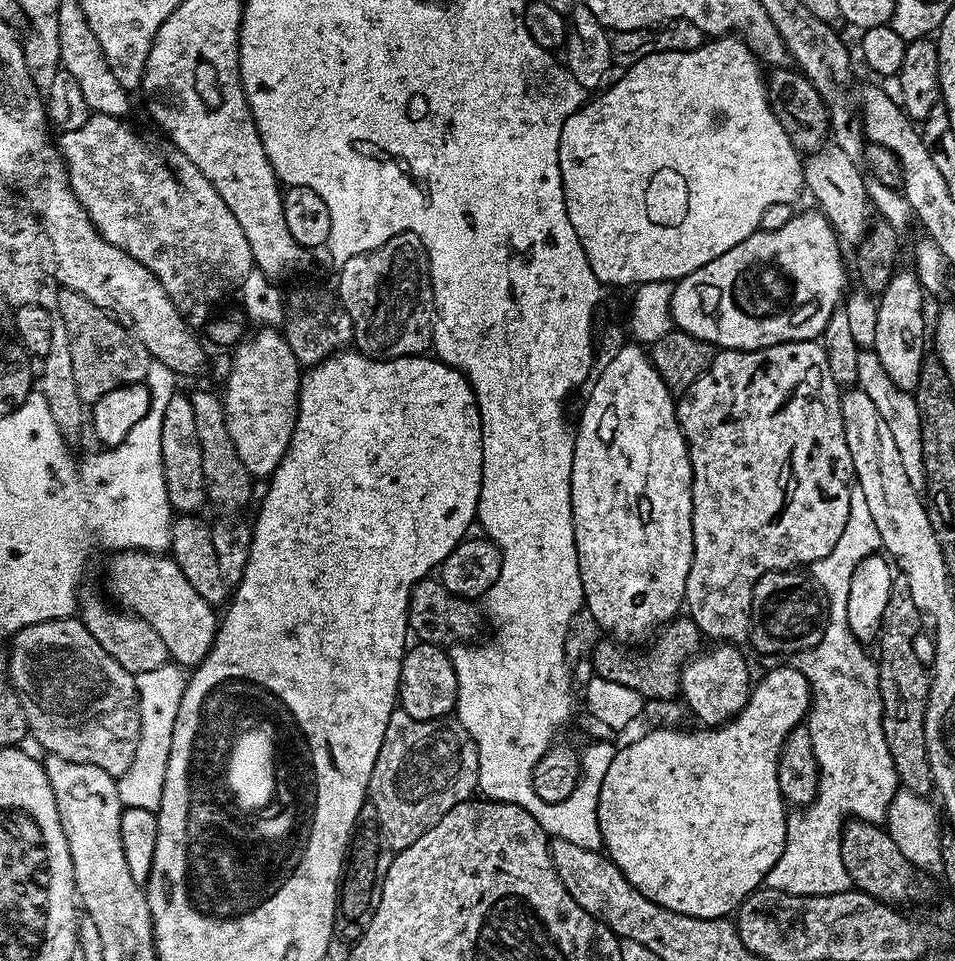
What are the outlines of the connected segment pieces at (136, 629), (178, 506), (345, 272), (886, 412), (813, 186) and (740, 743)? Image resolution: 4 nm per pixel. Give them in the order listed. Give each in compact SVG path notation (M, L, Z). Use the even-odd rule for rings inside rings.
M81 587L78 592L78 619L85 624L87 630L98 640L107 654L122 666L122 669L135 677L138 674L146 674L146 670L158 670L158 666L169 663L166 642L162 642L158 630L154 630L150 622L146 622L141 616L136 616L132 612L113 606L105 599L102 592L101 596L96 588Z
M176 392L168 401L163 401L162 407L162 470L166 478L166 494L177 513L196 514L208 500L208 487L202 474L202 446L198 446L192 397Z
M403 232L385 240L382 246L339 265L338 272L340 302L350 314L355 347L365 356L393 360L399 356L418 356L432 348L436 303L428 251L418 234Z
M861 350L858 354L858 378L856 379L859 391L870 394L870 399L874 401L874 406L878 406L878 414L882 414L886 426L890 430L891 436L894 438L896 449L902 461L902 467L906 470L906 478L910 478L910 486L914 486L914 490L918 493L925 491L924 482L924 463L922 462L922 422L924 417L920 414L920 405L916 403L913 393L902 390L898 386L894 386L894 382L890 380L890 374L886 374L882 370L882 362L878 360L878 354L871 350Z
M828 146L828 147L825 147L821 151L811 153L811 155L809 155L807 159L804 160L804 181L803 183L806 185L807 191L809 188L809 190L812 191L813 198L816 199L818 203L820 203L820 204L817 204L819 211L823 212L824 216L827 217L828 221L832 223L832 228L833 230L835 230L837 237L839 237L839 239L843 241L845 245L851 244L851 246L857 246L863 242L864 237L868 233L868 229L870 227L870 221L873 219L873 216L874 216L874 209L868 199L868 186L866 183L865 173L862 171L862 168L861 168L862 173L860 173L860 168L856 164L859 164L859 163L857 163L857 161L854 159L853 156L851 156L850 154L844 154L840 148L835 147L835 146Z
M785 666L785 668L772 668L760 684L753 683L748 693L748 701L739 715L733 717L727 724L719 726L700 726L697 732L683 732L680 728L656 728L645 736L629 742L625 748L620 748L616 753L611 753L608 767L604 769L602 786L598 794L598 826L604 839L603 851L622 870L626 882L638 890L650 902L658 902L666 910L674 910L678 914L686 914L694 918L706 918L707 920L722 920L731 917L739 909L740 905L761 887L768 879L768 871L778 862L778 858L784 853L784 843L788 833L788 816L786 801L780 794L778 786L778 758L782 746L790 733L805 723L810 707L812 691L801 676L797 668Z

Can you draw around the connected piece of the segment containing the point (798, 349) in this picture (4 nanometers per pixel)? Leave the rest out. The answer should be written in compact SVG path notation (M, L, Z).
M795 340L794 342L786 342L785 344L775 344L769 348L759 348L753 352L737 352L735 350L717 351L713 355L712 364L706 370L706 374L702 374L702 378L698 378L698 382L691 384L679 397L676 405L676 421L680 423L680 428L684 431L684 441L688 444L688 457L692 463L692 537L694 538L690 574L686 578L684 608L686 609L687 616L699 626L701 633L707 639L708 636L712 639L709 641L735 644L737 646L743 645L743 640L747 641L752 631L752 591L758 582L758 578L762 578L762 574L766 574L767 572L792 570L797 566L810 566L818 558L826 558L826 554L830 554L830 550L834 550L834 545L838 543L838 538L842 538L842 530L846 530L846 518L850 518L850 494L854 487L854 473L852 471L852 459L850 458L850 446L846 446L846 430L842 422L842 410L840 409L841 391L841 385L834 382L834 374L830 374L830 362L826 362L823 343L816 340Z

